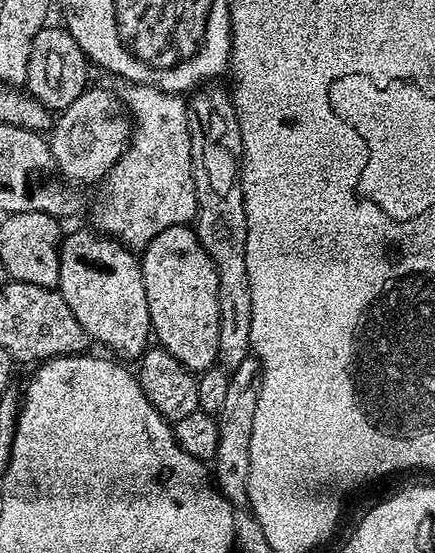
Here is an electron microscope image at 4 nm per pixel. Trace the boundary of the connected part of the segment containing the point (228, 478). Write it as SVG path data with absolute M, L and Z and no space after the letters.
M249 356L241 360L236 370L230 371L229 392L225 392L225 404L221 404L217 415L219 439L213 459L213 478L224 498L236 500L247 493L249 476L249 440L253 436L253 416L259 399L261 385L261 367L259 359Z

